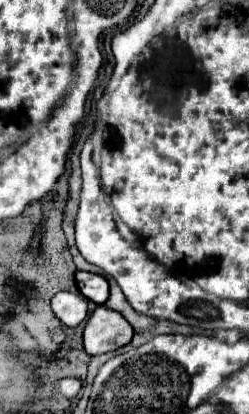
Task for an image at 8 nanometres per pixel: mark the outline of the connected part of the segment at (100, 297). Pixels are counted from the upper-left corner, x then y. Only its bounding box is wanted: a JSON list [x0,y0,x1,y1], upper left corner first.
[76,272,108,304]

